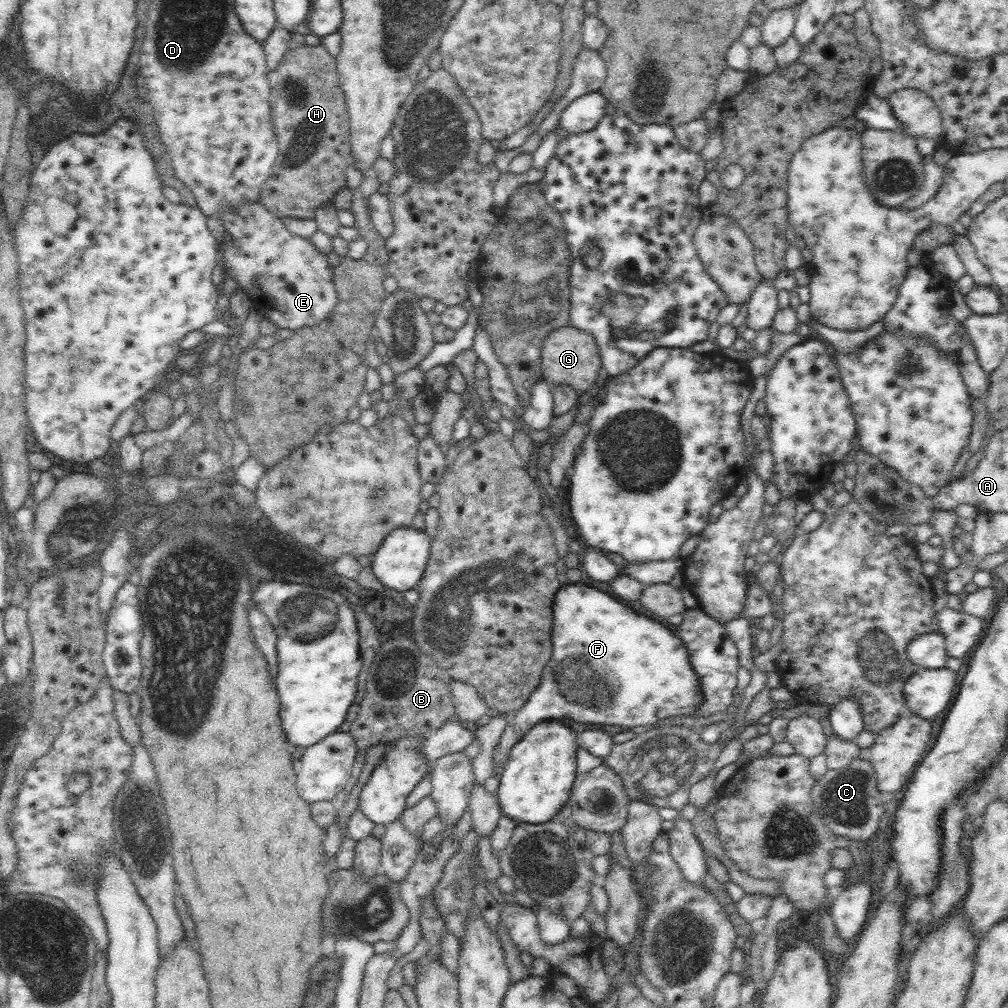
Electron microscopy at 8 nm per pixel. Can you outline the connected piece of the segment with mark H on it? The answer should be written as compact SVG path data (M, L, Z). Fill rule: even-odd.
M303 44L288 50L276 70L270 71L271 88L270 118L279 144L279 154L272 166L272 175L260 191L260 202L274 215L312 219L315 211L333 201L335 195L349 186L346 171L353 162L350 143L350 122L347 114L345 92L337 77L337 60L326 51L323 44L308 46Z

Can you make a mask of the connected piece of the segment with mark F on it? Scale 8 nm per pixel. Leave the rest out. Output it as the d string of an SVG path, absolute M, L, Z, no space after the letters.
M566 583L561 585L556 592L556 598L554 598L554 624L552 624L551 630L551 642L553 645L553 653L551 654L550 661L546 664L542 674L542 681L539 687L533 692L531 697L524 703L524 706L514 713L507 720L507 725L502 734L502 740L500 744L496 746L496 751L493 754L493 775L498 778L503 771L503 766L508 762L510 751L516 746L516 743L530 731L530 729L540 721L546 721L550 719L564 719L566 717L572 718L576 722L582 722L584 724L610 724L614 726L622 726L629 728L628 730L642 730L650 728L651 726L657 726L662 730L668 730L668 728L682 728L682 726L673 726L669 721L663 721L670 716L687 716L694 715L693 712L697 709L697 706L703 701L703 694L701 693L701 686L699 685L700 679L696 675L696 671L692 669L692 663L690 663L690 656L688 649L680 641L680 636L675 630L670 630L667 626L662 626L660 622L652 620L652 618L646 618L642 614L636 614L632 608L620 604L618 600L614 600L610 594L606 596L606 592L600 592L598 588L594 586L586 586L586 584Z

